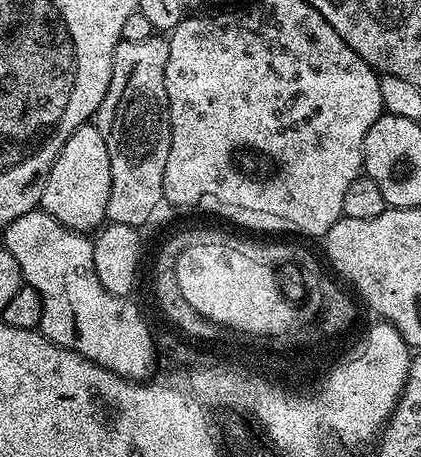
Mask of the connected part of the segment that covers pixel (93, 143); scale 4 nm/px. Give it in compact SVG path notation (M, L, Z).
M89 121L74 129L66 145L62 145L48 174L40 207L72 231L92 233L100 222L107 220L109 201L110 153L106 153L106 141L102 141L102 133L95 122Z

